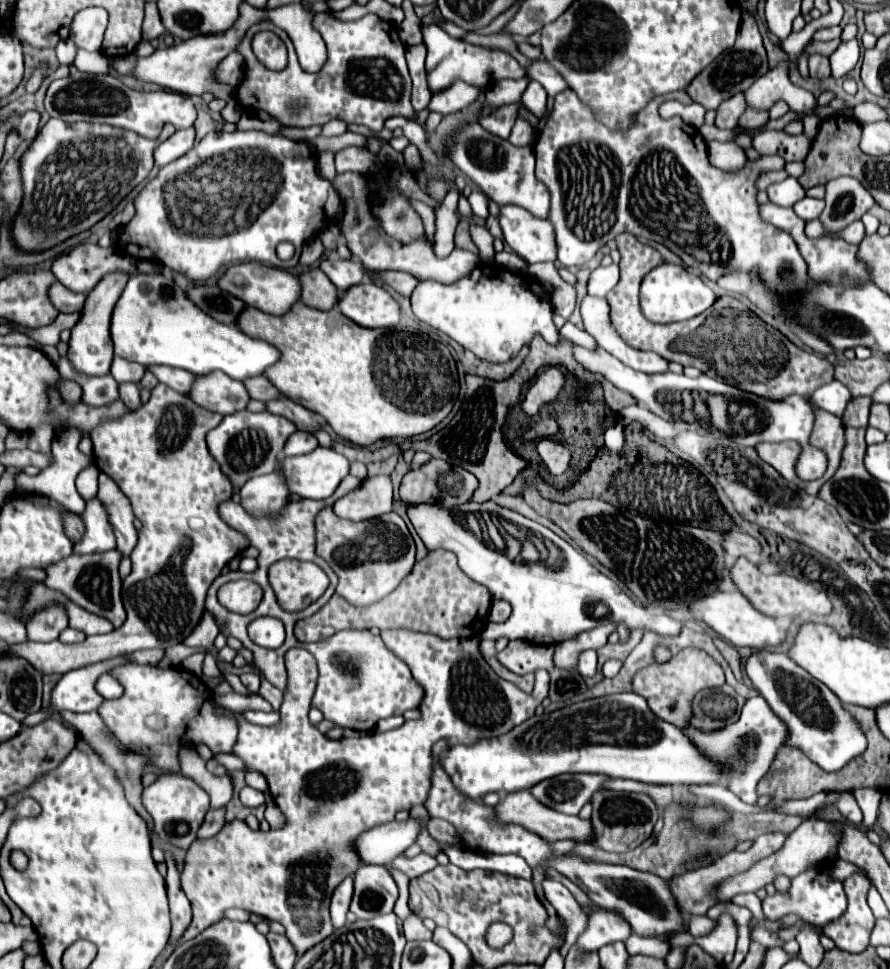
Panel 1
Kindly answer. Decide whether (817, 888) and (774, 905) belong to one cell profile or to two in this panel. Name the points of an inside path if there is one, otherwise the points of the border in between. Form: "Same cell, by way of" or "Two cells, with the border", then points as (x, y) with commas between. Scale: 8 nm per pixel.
Same cell, by way of (797, 906)

